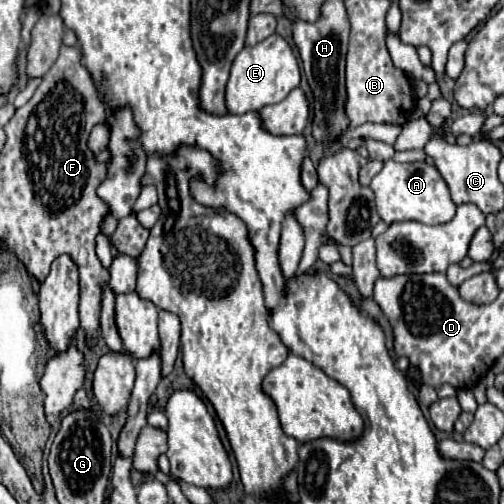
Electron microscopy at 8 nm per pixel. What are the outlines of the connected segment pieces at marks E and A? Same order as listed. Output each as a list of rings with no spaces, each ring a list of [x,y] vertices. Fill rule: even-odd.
[[[273,33],[253,47],[245,45],[243,51],[235,57],[225,93],[227,111],[233,115],[243,115],[249,111],[259,111],[265,105],[279,103],[299,85],[299,81],[301,81],[301,71],[297,57],[293,55],[293,49],[281,35]]]
[[[385,161],[381,173],[373,177],[371,189],[375,191],[377,213],[387,225],[395,221],[411,221],[411,219],[427,225],[439,225],[455,217],[457,207],[449,197],[447,183],[439,175],[439,171],[433,165],[427,165],[425,161],[417,161],[417,163]]]

